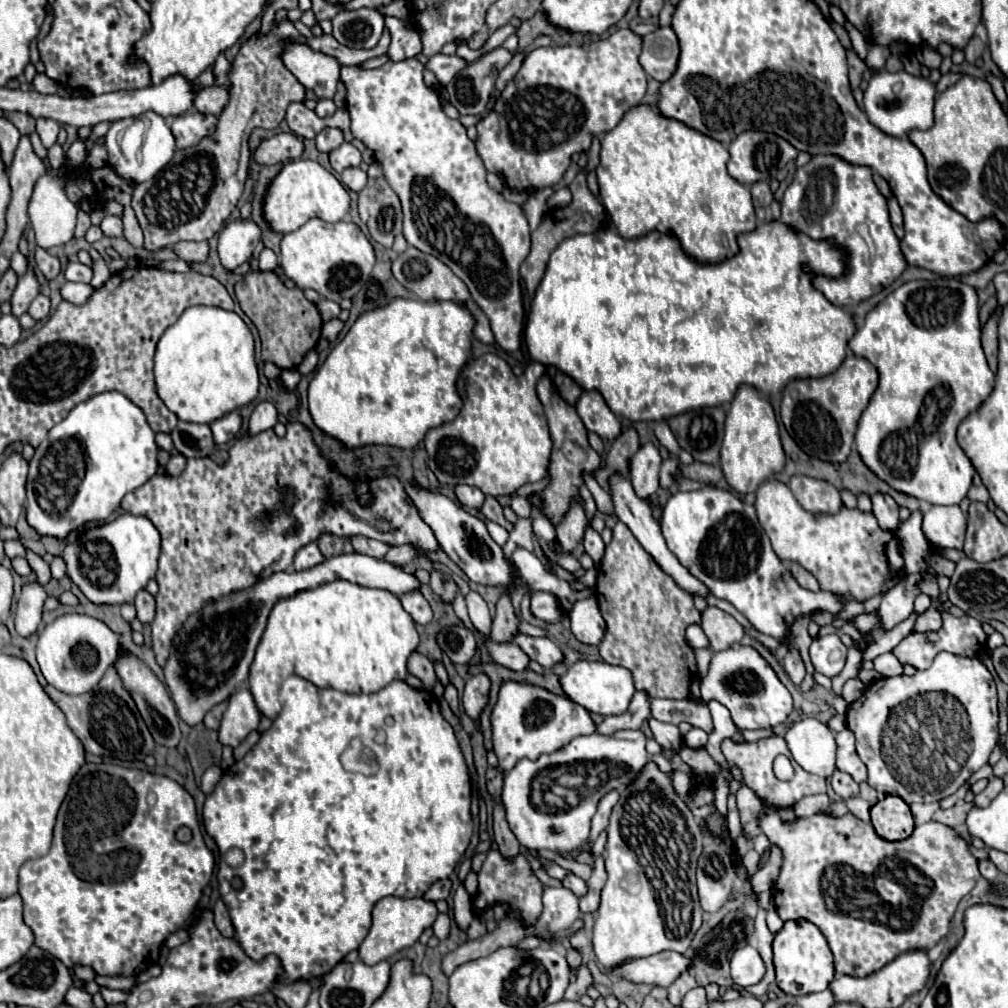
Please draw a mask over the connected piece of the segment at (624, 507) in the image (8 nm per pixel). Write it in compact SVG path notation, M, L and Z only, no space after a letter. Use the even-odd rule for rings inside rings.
M613 475L613 477L611 477L611 497L613 497L615 513L617 513L619 521L623 521L623 523L631 529L631 533L633 533L635 539L641 543L641 547L653 557L653 561L655 561L683 591L687 591L687 593L691 593L691 595L699 595L699 597L703 597L703 599L705 599L707 595L711 595L709 589L705 589L705 585L701 585L701 581L697 581L697 577L693 577L693 575L689 573L689 569L685 569L685 567L677 561L677 557L667 549L667 543L665 543L665 539L663 539L663 535L661 535L661 529L659 529L659 523L655 521L655 517L653 517L653 513L651 513L647 501L641 501L641 499L635 495L633 485L631 485L629 479L625 479L623 475Z

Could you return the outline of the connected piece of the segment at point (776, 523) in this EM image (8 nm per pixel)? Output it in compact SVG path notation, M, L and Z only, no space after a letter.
M769 479L759 485L755 509L757 509L761 527L765 529L767 537L771 539L773 551L783 561L797 561L799 565L803 565L809 573L813 573L815 579L819 579L819 585L823 591L839 593L839 595L843 595L845 601L853 601L853 599L865 601L865 599L873 597L875 593L891 589L903 575L903 557L899 551L899 537L891 531L883 531L871 513L861 513L859 509L851 511L851 509L843 507L837 515L813 517L797 503L791 489L777 479Z

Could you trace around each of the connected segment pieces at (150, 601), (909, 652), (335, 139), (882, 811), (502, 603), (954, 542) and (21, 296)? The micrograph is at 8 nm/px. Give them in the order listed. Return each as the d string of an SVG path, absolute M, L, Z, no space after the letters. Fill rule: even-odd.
M139 591L135 597L135 607L137 607L137 619L141 623L151 623L155 617L155 599L149 591Z
M943 613L943 627L939 631L927 631L927 633L911 633L911 637L905 637L895 649L893 655L903 663L903 665L913 665L915 669L929 669L937 653L947 651L959 657L975 657L981 653L983 645L987 641L987 635L981 627L981 623L973 617L955 617L951 613Z
M323 129L315 137L315 143L321 153L331 153L333 149L337 149L343 143L343 133L339 129Z
M887 795L883 801L873 805L871 823L877 835L885 841L901 841L909 837L915 827L909 805L895 795Z
M501 597L497 603L497 615L493 619L491 637L493 641L513 641L519 633L519 619L513 613L513 605L509 597Z
M933 505L923 513L923 533L931 547L963 549L965 525L959 505Z
M29 265L25 275L19 277L19 283L17 283L17 289L11 297L11 305L13 305L13 313L15 317L21 317L27 312L27 307L29 303L41 293L41 283L37 281L37 275L35 275L35 269Z

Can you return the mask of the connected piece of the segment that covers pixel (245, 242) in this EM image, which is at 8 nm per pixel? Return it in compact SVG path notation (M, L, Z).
M253 221L227 223L219 233L219 259L227 271L235 271L239 265L251 259L255 245L259 243L259 227Z

